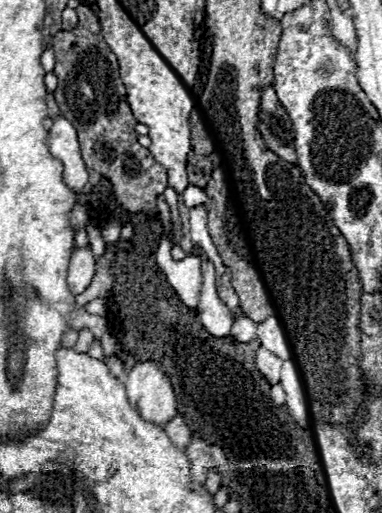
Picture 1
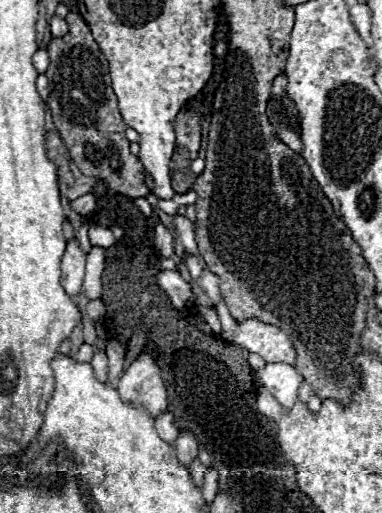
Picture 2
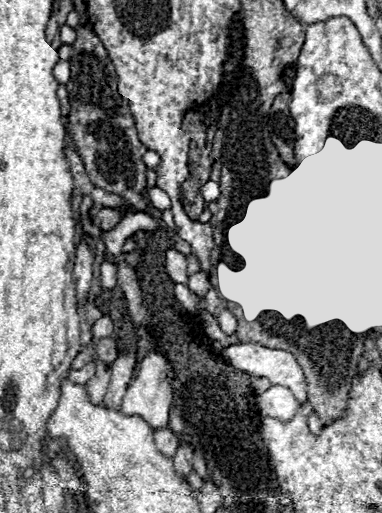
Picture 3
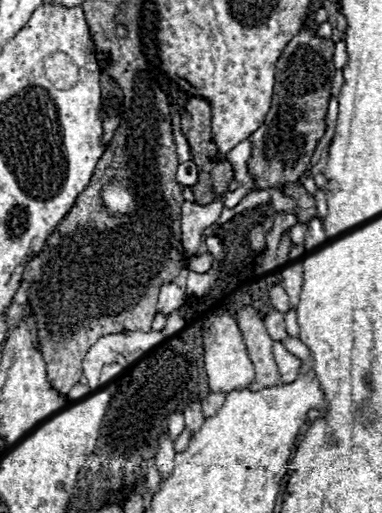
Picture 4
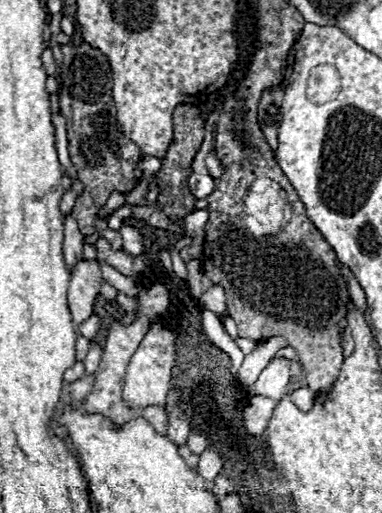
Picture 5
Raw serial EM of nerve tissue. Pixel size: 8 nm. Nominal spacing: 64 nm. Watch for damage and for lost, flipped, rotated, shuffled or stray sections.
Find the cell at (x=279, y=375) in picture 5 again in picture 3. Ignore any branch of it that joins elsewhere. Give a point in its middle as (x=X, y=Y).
(x=278, y=403)

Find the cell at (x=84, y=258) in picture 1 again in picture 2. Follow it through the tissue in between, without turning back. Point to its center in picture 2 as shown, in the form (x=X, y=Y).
(x=73, y=265)

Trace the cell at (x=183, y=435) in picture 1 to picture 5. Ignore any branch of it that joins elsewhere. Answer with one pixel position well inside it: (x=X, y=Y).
(x=156, y=416)

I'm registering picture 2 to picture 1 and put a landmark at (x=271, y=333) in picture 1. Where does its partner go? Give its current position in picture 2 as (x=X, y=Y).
(x=258, y=339)

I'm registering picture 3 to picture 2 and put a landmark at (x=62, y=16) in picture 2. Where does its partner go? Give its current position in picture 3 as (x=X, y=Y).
(x=71, y=24)

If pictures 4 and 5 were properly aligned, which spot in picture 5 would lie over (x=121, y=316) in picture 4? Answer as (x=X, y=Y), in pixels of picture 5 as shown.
(x=265, y=325)

